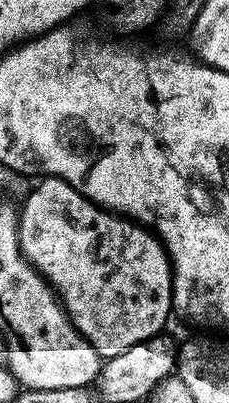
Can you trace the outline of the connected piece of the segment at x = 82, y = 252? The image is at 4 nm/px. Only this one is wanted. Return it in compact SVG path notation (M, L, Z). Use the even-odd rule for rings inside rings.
M45 177L33 185L18 209L20 249L55 289L72 326L102 359L157 336L174 313L172 262L160 238L151 228L87 201L62 179Z

